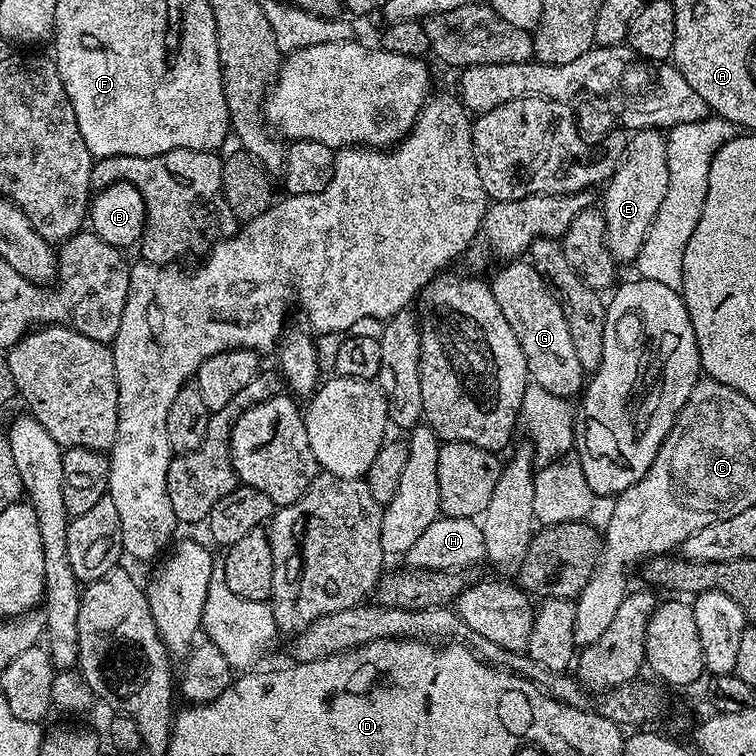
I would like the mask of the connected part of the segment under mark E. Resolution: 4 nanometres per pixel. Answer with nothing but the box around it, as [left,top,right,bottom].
[603,128,670,262]

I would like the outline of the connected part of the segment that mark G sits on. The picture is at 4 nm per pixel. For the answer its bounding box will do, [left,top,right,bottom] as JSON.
[490,258,586,397]

